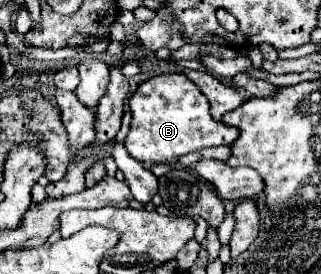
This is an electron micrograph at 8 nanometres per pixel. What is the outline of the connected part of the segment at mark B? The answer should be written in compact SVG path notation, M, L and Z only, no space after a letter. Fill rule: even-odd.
M163 73L163 75L155 75L151 79L143 81L137 87L137 91L131 95L129 109L131 109L133 119L131 119L131 129L125 137L125 147L131 153L131 157L135 157L141 163L151 163L151 165L167 163L173 157L181 157L181 155L187 155L191 151L203 149L203 147L227 145L239 137L237 127L227 127L225 123L219 123L211 117L207 97L203 97L199 87L193 81L189 81L187 77L183 77L181 73Z

